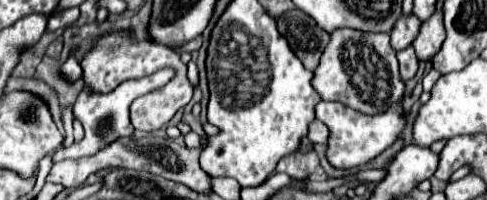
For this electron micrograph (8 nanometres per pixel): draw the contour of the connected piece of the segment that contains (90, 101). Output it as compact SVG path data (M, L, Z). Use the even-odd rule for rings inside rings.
M170 68L162 69L146 78L138 78L138 80L126 80L122 82L118 88L114 88L112 92L94 92L90 86L84 86L82 92L76 98L74 104L74 116L82 122L84 126L84 138L78 144L70 144L68 148L60 148L54 154L54 162L64 160L64 158L82 158L82 156L94 156L94 152L100 152L102 148L106 148L108 144L120 140L120 138L130 138L134 134L134 126L130 122L130 104L138 98L148 94L150 90L167 84L174 77L174 71Z

